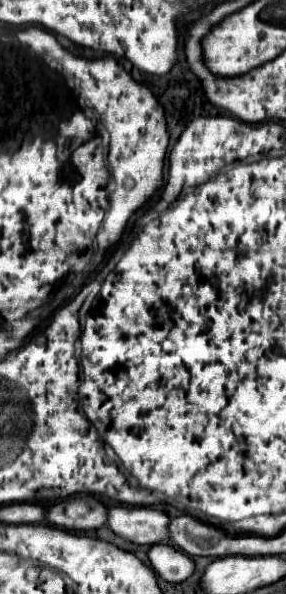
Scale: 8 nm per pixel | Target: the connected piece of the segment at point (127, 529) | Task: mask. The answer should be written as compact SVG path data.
M111 506L107 510L107 526L133 544L157 544L167 538L169 516L155 508Z

